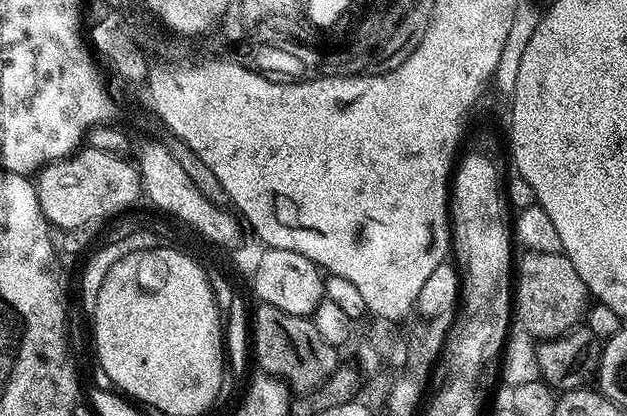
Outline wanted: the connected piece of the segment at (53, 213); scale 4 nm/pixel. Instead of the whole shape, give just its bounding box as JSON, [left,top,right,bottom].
[35,146,142,231]

